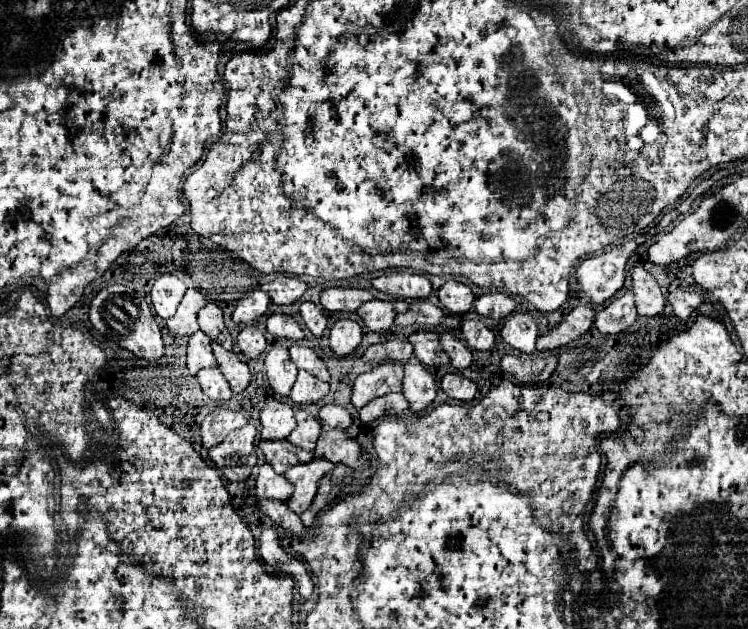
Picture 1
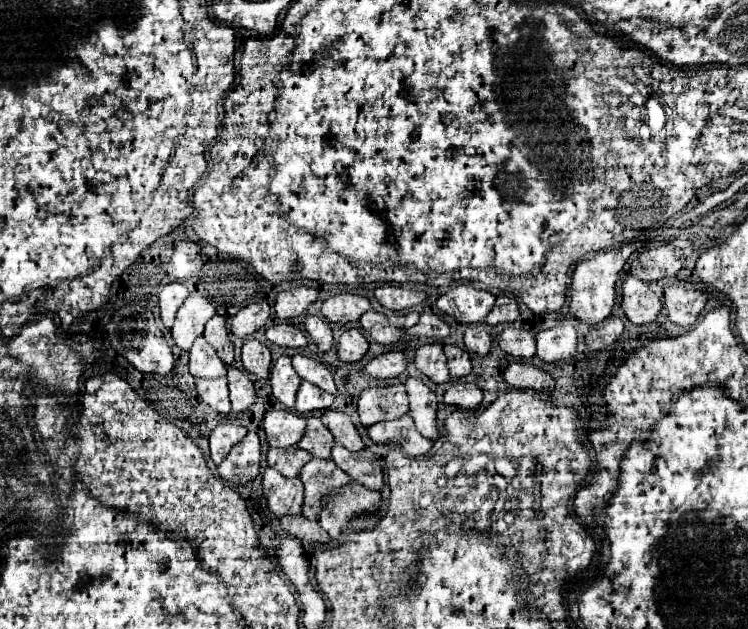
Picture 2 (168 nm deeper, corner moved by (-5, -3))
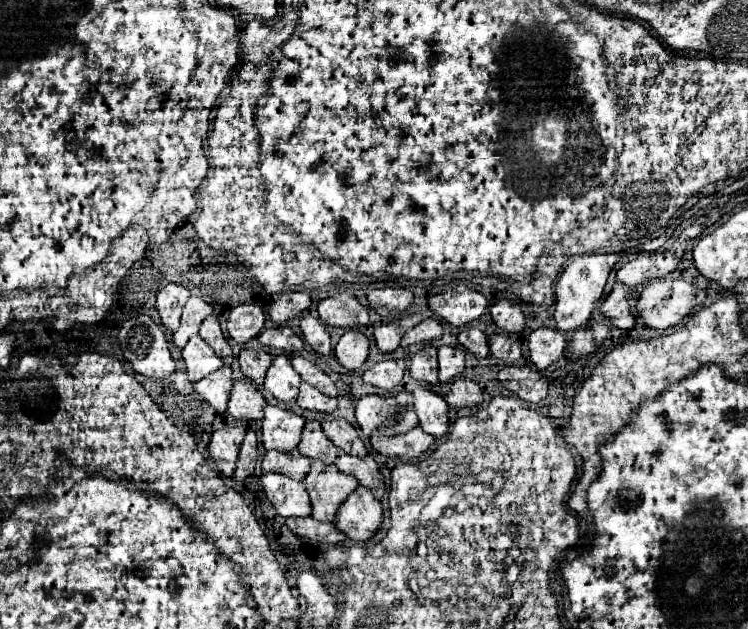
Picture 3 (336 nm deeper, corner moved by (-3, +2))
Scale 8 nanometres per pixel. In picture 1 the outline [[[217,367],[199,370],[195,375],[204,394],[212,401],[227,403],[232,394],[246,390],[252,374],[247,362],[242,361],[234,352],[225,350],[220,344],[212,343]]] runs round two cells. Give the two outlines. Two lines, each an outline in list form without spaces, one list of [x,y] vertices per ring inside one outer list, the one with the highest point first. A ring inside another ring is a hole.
[[[212,343],[212,349],[222,375],[226,377],[233,394],[240,394],[246,390],[252,374],[247,362],[242,361],[234,352],[225,350],[220,344]]]
[[[220,368],[199,370],[195,378],[197,378],[197,382],[208,399],[220,403],[227,403],[233,399],[230,385],[228,385],[226,377],[222,375]]]

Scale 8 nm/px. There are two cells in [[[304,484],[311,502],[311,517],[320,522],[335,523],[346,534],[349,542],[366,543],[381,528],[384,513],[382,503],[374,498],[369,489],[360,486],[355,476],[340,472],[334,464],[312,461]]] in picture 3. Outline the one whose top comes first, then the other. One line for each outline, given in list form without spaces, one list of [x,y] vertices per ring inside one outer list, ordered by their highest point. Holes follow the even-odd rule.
[[[312,461],[304,484],[311,502],[311,517],[332,523],[336,522],[340,505],[360,485],[355,476],[321,461]]]
[[[358,486],[336,513],[335,526],[346,534],[349,542],[367,542],[375,536],[383,522],[383,507],[369,489]]]

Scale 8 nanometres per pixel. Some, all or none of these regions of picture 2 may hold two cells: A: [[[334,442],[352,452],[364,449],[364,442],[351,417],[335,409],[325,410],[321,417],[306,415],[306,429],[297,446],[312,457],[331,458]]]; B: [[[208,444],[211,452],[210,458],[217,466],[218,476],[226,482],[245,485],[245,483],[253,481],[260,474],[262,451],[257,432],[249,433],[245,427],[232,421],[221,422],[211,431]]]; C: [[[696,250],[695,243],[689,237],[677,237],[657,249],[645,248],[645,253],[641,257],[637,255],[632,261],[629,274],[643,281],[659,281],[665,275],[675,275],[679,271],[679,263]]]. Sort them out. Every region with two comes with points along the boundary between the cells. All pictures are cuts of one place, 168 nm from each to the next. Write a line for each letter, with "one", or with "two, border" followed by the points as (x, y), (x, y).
A: two, border (320, 417), (320, 420), (332, 434), (335, 441)
B: two, border (247, 431), (230, 449), (223, 460), (216, 465)
C: one

